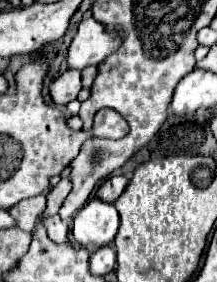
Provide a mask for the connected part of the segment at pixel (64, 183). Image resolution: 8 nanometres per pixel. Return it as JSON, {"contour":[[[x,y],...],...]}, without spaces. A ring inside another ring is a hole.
{"contour":[[[69,178],[67,180],[61,180],[49,194],[47,194],[47,208],[43,212],[43,216],[51,216],[51,214],[57,214],[63,200],[67,198],[67,194],[71,192],[71,182]]]}

